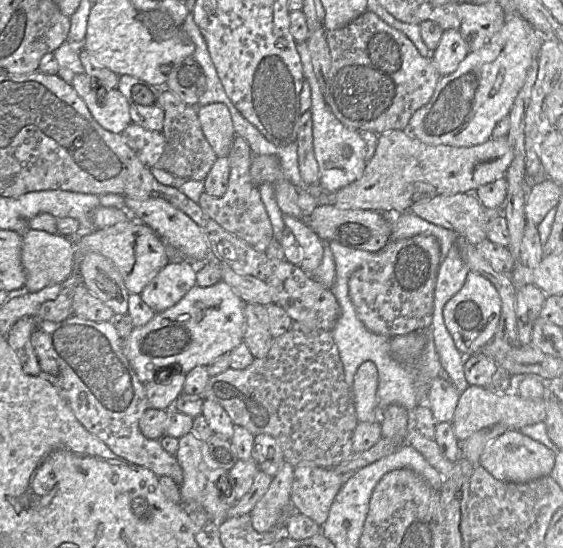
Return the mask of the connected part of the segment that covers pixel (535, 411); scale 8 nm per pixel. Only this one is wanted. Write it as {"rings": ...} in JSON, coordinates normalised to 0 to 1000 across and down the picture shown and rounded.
{"rings":[[[833,703],[817,717],[803,765],[803,781],[812,803],[826,803],[849,785],[883,772],[922,786],[931,777],[964,770],[970,761],[964,726],[934,728],[915,715],[911,708],[895,717],[874,717],[861,706]]]}

